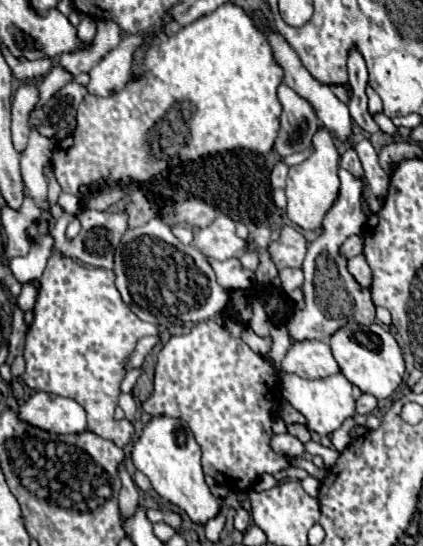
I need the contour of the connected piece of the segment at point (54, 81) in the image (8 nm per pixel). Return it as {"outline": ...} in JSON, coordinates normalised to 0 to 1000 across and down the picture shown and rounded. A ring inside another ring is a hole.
{"outline":[[[132,117],[109,139],[104,139],[104,147],[95,150],[95,187],[90,190],[104,190],[109,183],[118,183],[118,176],[128,172],[128,168],[137,168],[151,154],[161,154],[170,147],[170,136],[156,128],[156,125],[147,125],[142,117]]]}

